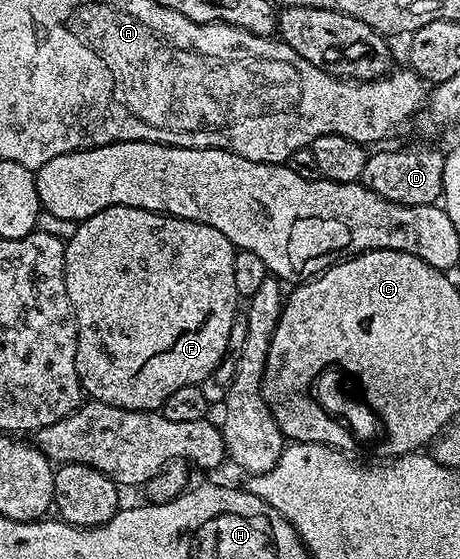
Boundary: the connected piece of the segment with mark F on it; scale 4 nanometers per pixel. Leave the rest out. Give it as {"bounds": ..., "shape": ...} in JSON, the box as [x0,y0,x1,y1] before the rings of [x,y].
{"bounds":[65,207,239,411],"shape":[[[108,207],[91,217],[80,220],[75,237],[65,240],[65,284],[67,297],[73,306],[77,322],[77,344],[75,345],[75,373],[79,373],[82,392],[90,400],[122,407],[128,411],[156,411],[175,393],[175,389],[198,386],[229,351],[229,338],[233,322],[239,317],[239,296],[235,289],[235,257],[233,243],[211,229],[211,225],[166,215],[163,211],[148,211],[142,207]]]}

